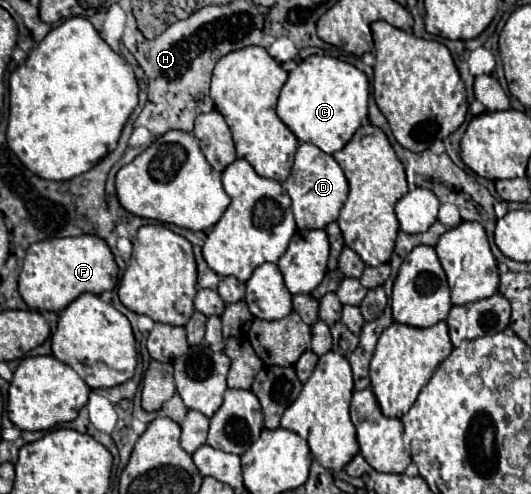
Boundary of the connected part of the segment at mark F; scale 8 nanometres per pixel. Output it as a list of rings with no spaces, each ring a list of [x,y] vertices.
[[[80,235],[32,243],[24,257],[18,289],[30,309],[46,309],[58,313],[80,293],[100,295],[102,291],[112,291],[116,281],[118,265],[106,241],[96,235]]]

